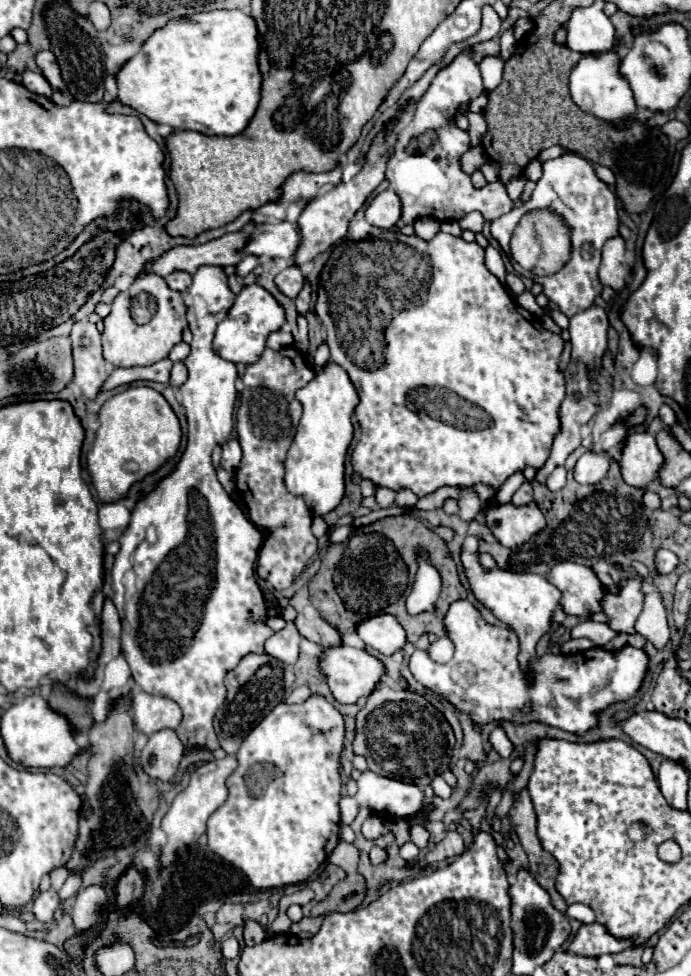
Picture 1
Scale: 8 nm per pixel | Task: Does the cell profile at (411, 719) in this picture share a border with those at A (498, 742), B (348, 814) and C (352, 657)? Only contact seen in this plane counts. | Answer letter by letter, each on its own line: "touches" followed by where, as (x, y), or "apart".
A: apart
B: touches (394, 778)
C: touches (373, 690)

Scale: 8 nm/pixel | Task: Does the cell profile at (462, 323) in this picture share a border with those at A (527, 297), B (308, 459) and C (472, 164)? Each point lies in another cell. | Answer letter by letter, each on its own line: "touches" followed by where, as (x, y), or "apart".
A: touches (529, 311)
B: touches (351, 383)
C: apart

